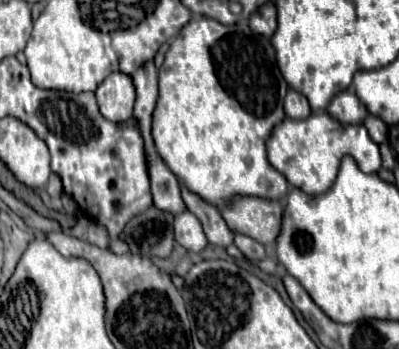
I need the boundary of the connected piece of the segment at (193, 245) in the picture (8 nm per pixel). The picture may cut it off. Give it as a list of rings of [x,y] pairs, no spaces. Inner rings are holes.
[[[184,211],[174,217],[174,237],[188,251],[202,251],[208,245],[208,239],[202,231],[202,225],[194,213]]]

